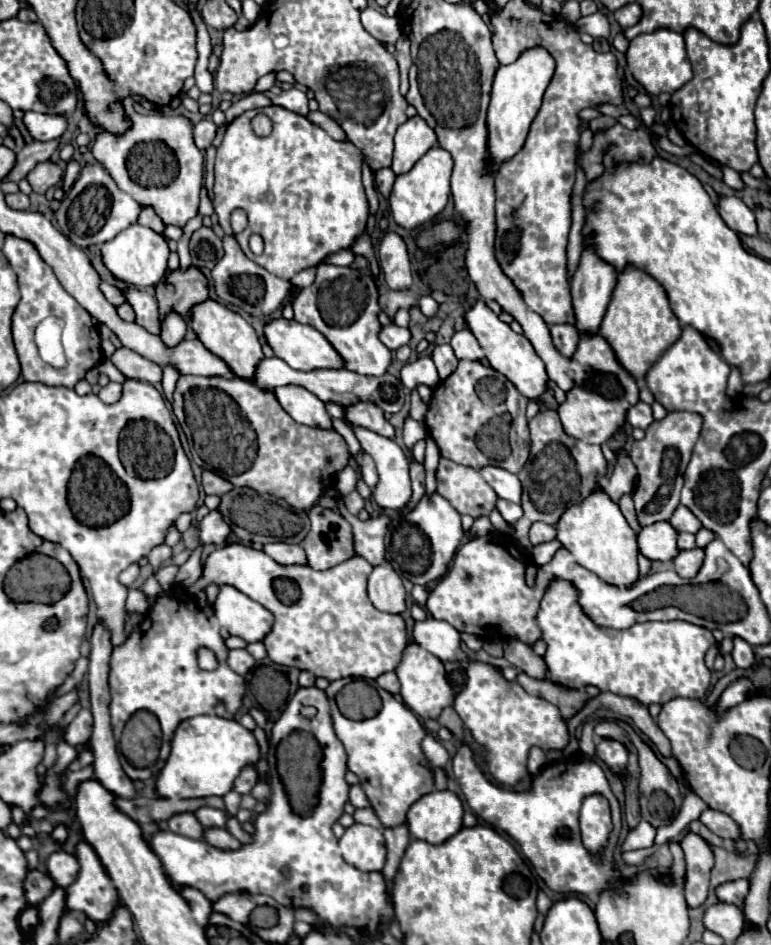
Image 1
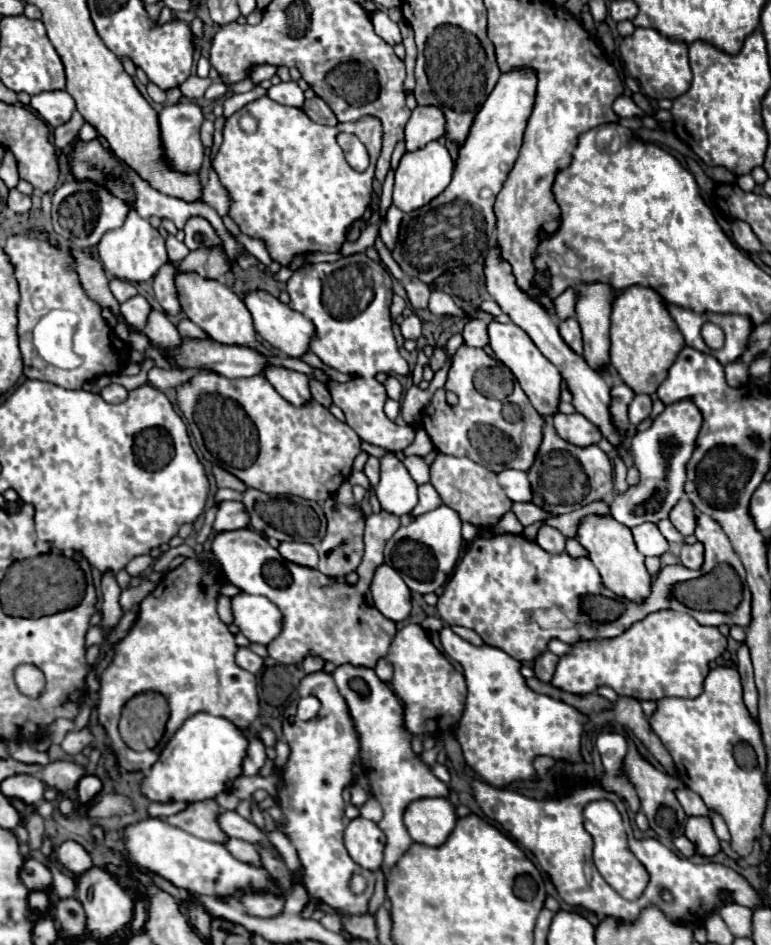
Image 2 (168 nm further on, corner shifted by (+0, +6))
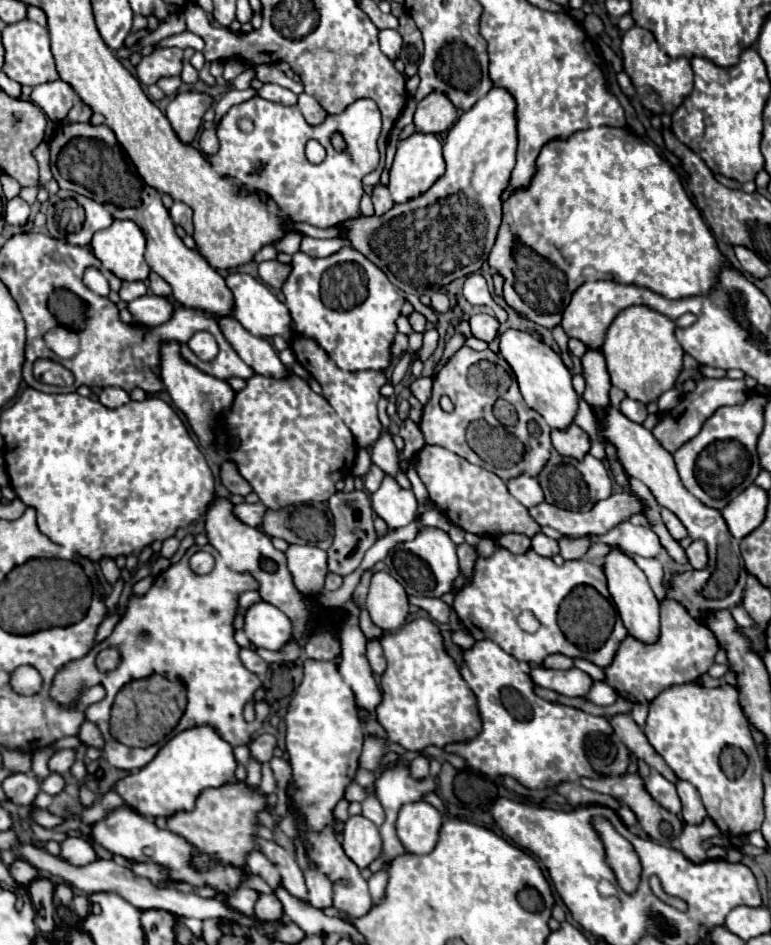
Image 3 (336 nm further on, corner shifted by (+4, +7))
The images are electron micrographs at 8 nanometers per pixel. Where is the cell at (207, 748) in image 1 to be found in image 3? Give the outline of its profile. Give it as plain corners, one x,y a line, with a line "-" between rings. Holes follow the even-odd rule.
196,726
168,740
150,764
118,780
114,792
118,792
124,802
142,816
170,818
176,812
190,812
202,790
232,782
234,770
236,758
232,746
222,740
214,728

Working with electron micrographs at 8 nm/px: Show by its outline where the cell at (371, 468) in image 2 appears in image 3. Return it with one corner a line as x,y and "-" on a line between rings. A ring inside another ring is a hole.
372,464
370,470
368,470
368,474
364,476
364,486
372,494
372,492
376,492
376,488
380,488
382,480
384,480
384,472
376,464

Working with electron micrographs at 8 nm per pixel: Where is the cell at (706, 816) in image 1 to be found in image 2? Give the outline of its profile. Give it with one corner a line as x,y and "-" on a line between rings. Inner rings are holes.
680,789
680,791
676,791
676,797
678,797
678,801
682,803
682,807
684,807
684,811
686,811
686,815
694,815
694,817
710,817
710,809
704,805
704,801
702,801
702,797
698,795
698,793
694,793
692,789

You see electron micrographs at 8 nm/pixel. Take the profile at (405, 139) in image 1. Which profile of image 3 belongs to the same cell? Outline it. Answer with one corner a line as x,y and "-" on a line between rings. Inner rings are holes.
430,92
424,100
418,102
414,124
418,132
440,134
448,130
458,118
456,106
444,96
444,92

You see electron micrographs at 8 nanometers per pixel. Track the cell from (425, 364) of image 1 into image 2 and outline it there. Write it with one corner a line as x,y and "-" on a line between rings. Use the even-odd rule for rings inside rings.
366,253
296,269
288,281
288,293
290,309
298,311
298,305
304,305
302,313
316,325
310,351
316,353
324,365
358,377
410,373
408,363
398,353
398,343
392,333
392,277
378,261
366,257

